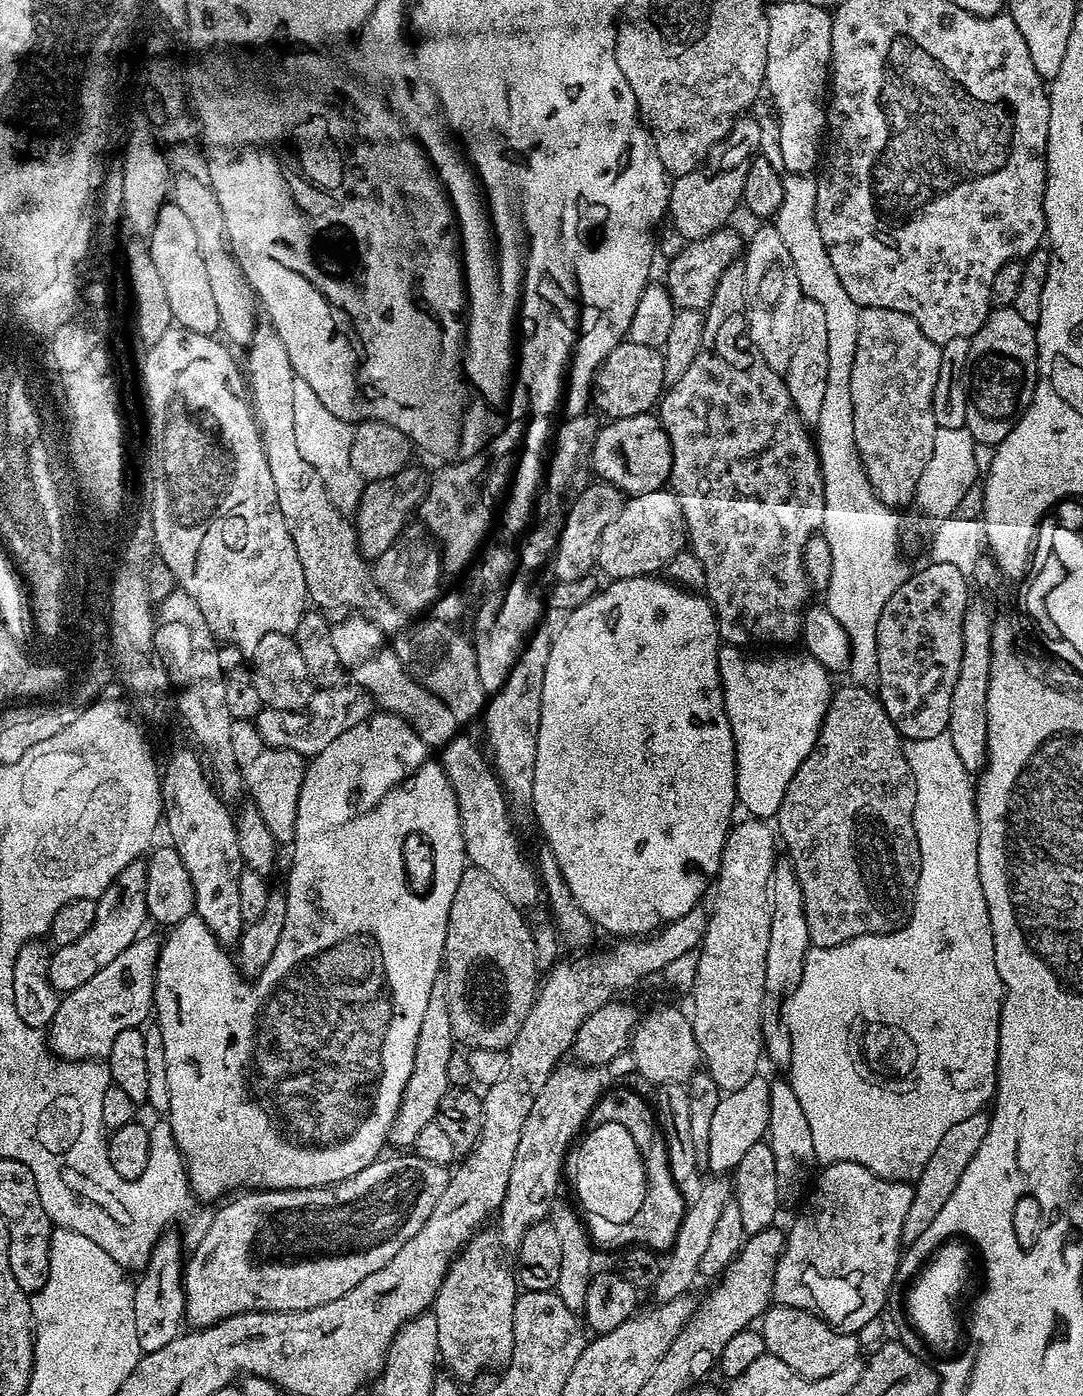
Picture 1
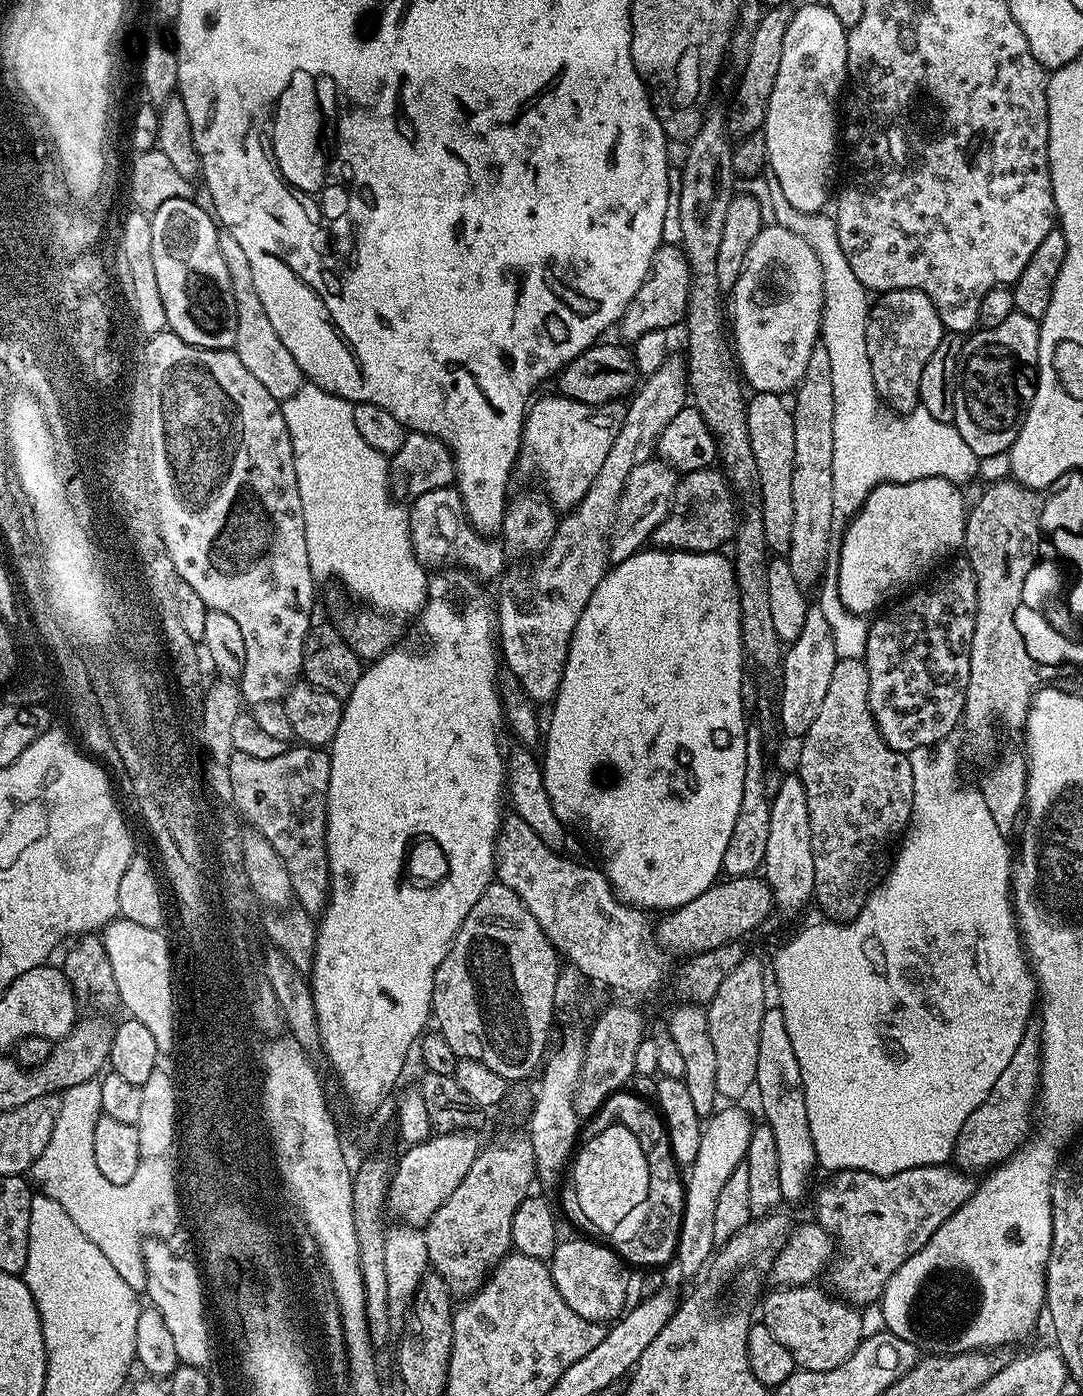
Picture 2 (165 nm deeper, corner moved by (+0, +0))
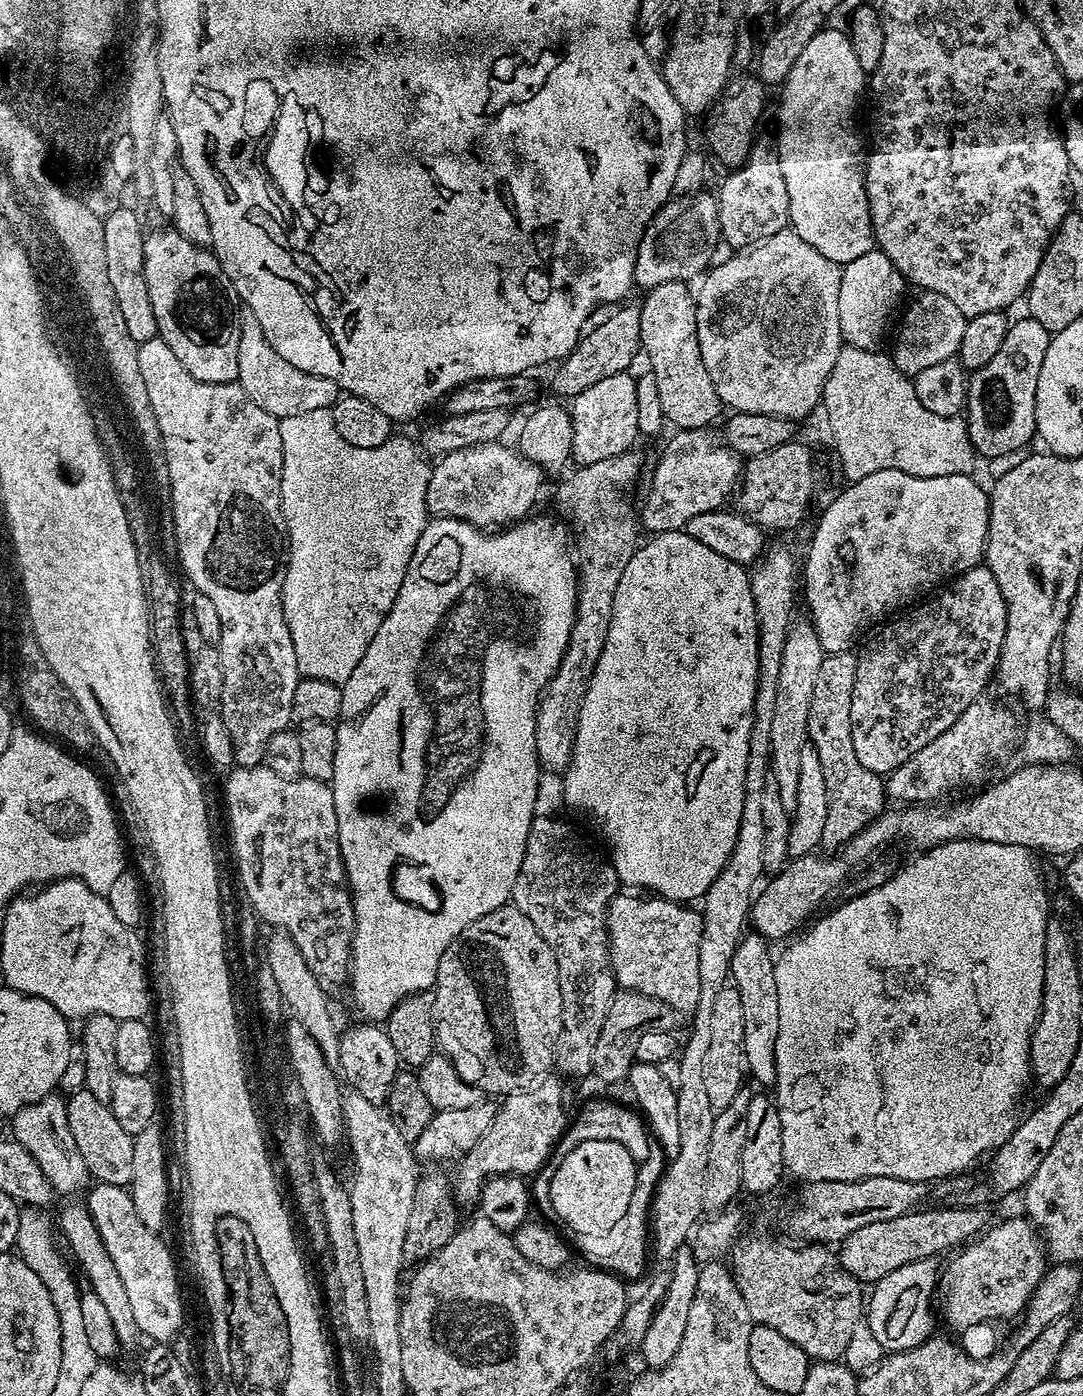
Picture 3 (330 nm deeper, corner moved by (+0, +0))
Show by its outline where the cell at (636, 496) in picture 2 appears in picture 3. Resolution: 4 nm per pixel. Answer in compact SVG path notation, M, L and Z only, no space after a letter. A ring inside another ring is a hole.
M708 428L686 429L677 431L677 436L668 440L668 445L660 454L660 461L652 474L652 486L648 497L644 500L644 508L639 513L638 520L643 531L648 534L658 532L679 532L684 530L692 518L708 511L723 509L728 499L733 499L742 479L742 460L731 448L725 446L719 439L711 436Z

